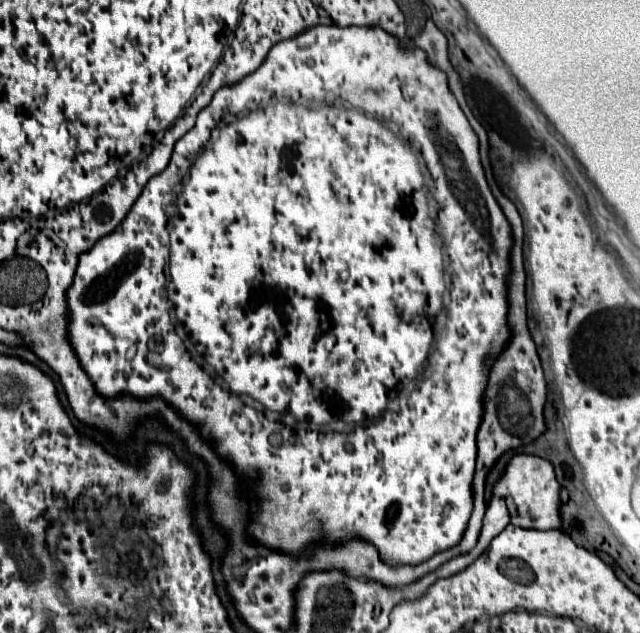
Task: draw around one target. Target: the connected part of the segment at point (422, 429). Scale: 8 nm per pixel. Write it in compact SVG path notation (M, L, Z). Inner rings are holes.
M314 26L314 28L306 30L304 34L292 38L292 40L282 40L282 42L278 42L278 44L270 50L270 54L268 54L268 58L264 60L264 64L262 64L254 74L246 76L246 78L244 78L242 82L238 82L236 86L222 88L220 92L216 92L214 100L198 114L196 126L194 126L182 140L177 141L176 148L174 148L172 154L174 154L174 152L186 152L186 148L182 148L182 144L190 144L190 148L194 148L194 154L198 154L198 152L204 148L204 150L194 158L192 168L186 168L186 172L178 172L178 168L166 168L162 174L158 174L158 180L154 180L154 184L158 184L158 200L146 200L146 196L140 196L140 198L136 200L136 204L132 206L132 210L128 212L126 220L124 220L112 234L108 234L108 236L104 236L102 240L98 240L98 242L94 244L94 248L88 250L86 254L82 254L80 260L78 260L78 272L76 272L76 276L74 276L74 284L72 284L70 290L68 290L68 304L70 304L70 312L72 312L72 314L70 314L70 326L68 326L68 338L70 338L74 350L76 350L78 358L80 358L82 368L86 370L88 378L94 382L96 390L98 390L102 396L114 396L114 394L118 394L118 392L130 392L130 394L134 394L134 396L142 396L144 388L148 388L146 396L162 394L164 400L168 400L184 418L188 418L190 422L198 424L200 430L202 430L202 436L204 436L206 440L214 440L214 446L216 446L218 454L224 456L224 458L230 458L230 462L232 462L232 466L238 470L238 474L242 474L242 476L254 480L254 492L252 492L254 508L252 508L252 514L250 514L250 536L252 536L256 542L260 542L260 544L264 544L264 546L268 546L268 548L278 548L278 550L284 550L284 552L290 552L290 554L298 554L298 552L302 552L302 550L306 548L306 544L312 546L318 538L326 538L326 540L330 540L330 542L348 540L348 538L364 538L364 540L372 542L372 544L378 548L382 560L386 560L388 564L418 564L418 562L428 560L432 554L436 554L436 552L440 552L440 550L446 550L446 548L458 544L460 538L462 538L462 534L464 534L464 530L466 530L468 516L470 516L470 512L472 512L472 476L474 476L474 460L476 460L476 436L474 436L474 434L476 434L476 428L478 428L480 418L482 418L482 392L484 392L484 388L486 388L486 370L488 370L486 356L488 356L488 352L490 352L492 356L498 354L500 348L502 348L502 344L508 340L508 334L510 334L508 328L506 328L506 274L508 274L508 268L510 268L510 264L508 264L508 252L510 252L510 246L512 246L512 234L510 234L508 220L504 218L500 206L496 204L494 196L492 196L490 190L488 190L488 184L486 184L486 178L484 178L484 170L482 170L482 164L480 164L480 156L478 156L478 138L476 138L474 130L470 128L470 124L468 124L464 112L460 110L456 98L454 98L452 92L448 90L446 74L440 72L438 68L434 68L434 66L426 60L426 54L424 54L424 52L418 52L418 50L406 52L406 50L398 48L398 42L396 42L390 34L386 34L384 30L380 30L380 28ZM282 98L288 98L288 100L294 100L294 102L296 102L296 100L302 100L302 102L308 102L308 104L328 104L328 106L312 108L312 106L294 104L294 102L288 102L288 100L282 100ZM270 100L282 100L282 102L276 102L274 106L268 106L268 108L266 108L266 104L268 104ZM346 100L360 100L360 108L356 108L356 110L344 110L342 106L334 106L334 104L342 104L342 102L346 102ZM226 114L230 114L230 116L242 116L242 114L246 114L246 116L238 118L238 120L236 120L234 124L230 124L230 126L224 126L222 132L220 132L220 138L214 140L214 142L210 142L212 130L216 128L218 120L220 120L222 116L226 116ZM386 120L396 128L396 134L390 132L384 124L380 124L380 122L386 122ZM404 140L412 146L414 144L420 145L420 153L422 154L422 158L424 158L424 166L426 166L426 170L428 170L428 174L430 174L430 178L432 178L432 200L436 202L436 208L434 208L436 223L433 218L430 218L430 214L428 214L428 194L426 194L426 188L424 188L426 182L424 182L424 172L422 172L422 168L418 166L418 156L416 156L416 152L414 152ZM182 176L188 176L188 184L184 184L184 190L182 190L182 194L180 194L178 200L176 200L178 216L174 216L174 230L170 232L170 252L166 252L166 232L168 232L168 224L166 224L166 216L162 216L162 212L166 212L166 204L174 204L174 188L178 188L178 180L182 180ZM436 232L438 232L438 236L442 238L442 244L438 244ZM442 246L444 246L444 250L446 250L446 254L448 254L448 258L450 258L450 274L448 274L448 276L450 276L450 288L448 288L449 284L447 283L447 291L450 290L450 300L448 300L448 304L446 304L446 314L444 314L444 316L446 316L446 324L444 324L444 328L438 332L436 342L434 342L435 335L432 334L432 324L444 310L444 294L446 292L446 284L444 284L445 262ZM168 258L170 258L170 288L168 288L168 294L170 294L170 300L172 300L172 304L174 304L174 308L176 308L176 316L178 316L180 328L186 332L188 340L192 342L194 354L198 354L198 358L202 358L202 362L210 364L210 366L216 370L216 374L222 376L222 378L230 384L230 390L232 390L232 392L230 392L230 390L222 390L222 386L220 386L218 378L214 376L214 372L206 370L202 364L198 364L198 362L192 358L190 350L184 346L182 338L180 338L180 336L176 334L176 330L174 330L174 322L172 322L172 316L170 316L170 300L166 300L166 282L168 282L168 280L166 280L166 264L168 264ZM124 346L130 348L130 350L128 350L128 352L118 352L118 348L124 348ZM234 392L248 394L248 396L252 396L254 400L262 402L262 404L264 404L266 408L270 408L270 410L284 412L284 414L294 414L296 418L306 420L306 422L312 422L312 424L322 424L322 426L324 426L324 424L328 424L328 422L342 420L342 422L346 422L346 424L350 424L350 426L344 428L344 430L334 430L332 426L326 426L324 430L304 430L304 432L296 432L296 430L288 428L288 426L282 424L282 422L272 422L272 420L268 420L264 414L256 414L256 410L254 410L252 406L244 404L244 402L238 398L238 394L234 394ZM392 394L400 394L400 398L398 398L398 410L386 408ZM272 434L280 434L280 444L272 446L272 442L270 442L270 436L272 436Z

